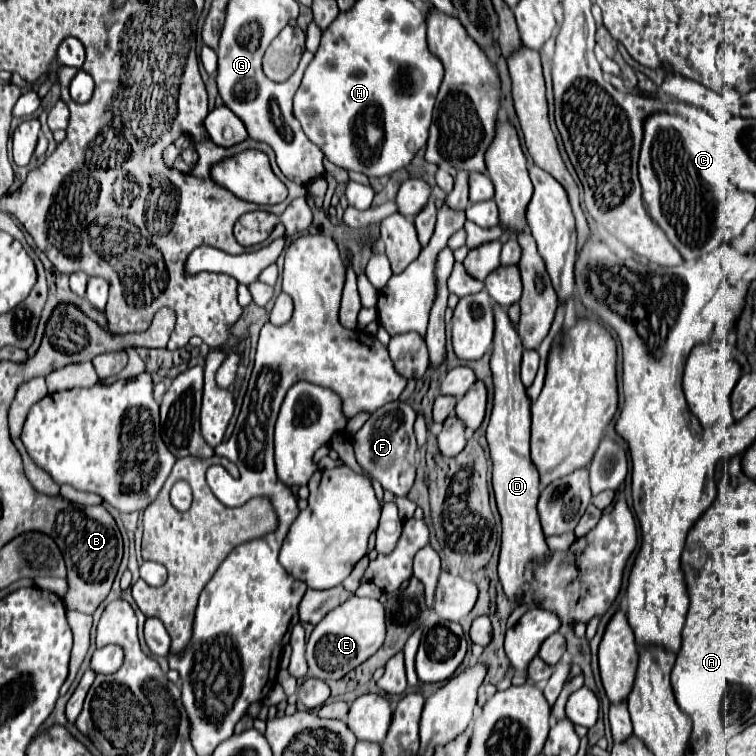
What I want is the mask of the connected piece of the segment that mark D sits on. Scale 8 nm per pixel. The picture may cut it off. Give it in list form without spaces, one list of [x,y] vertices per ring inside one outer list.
[[[494,304],[494,346],[490,354],[490,370],[494,382],[494,402],[492,414],[486,428],[486,440],[492,460],[492,490],[496,506],[502,518],[502,538],[500,538],[500,564],[498,576],[504,586],[504,592],[512,604],[522,598],[522,580],[526,564],[530,560],[546,560],[550,548],[546,546],[536,502],[540,496],[538,488],[538,470],[530,460],[530,398],[524,384],[520,382],[520,360],[522,360],[522,342],[508,318],[508,312],[502,306]]]

